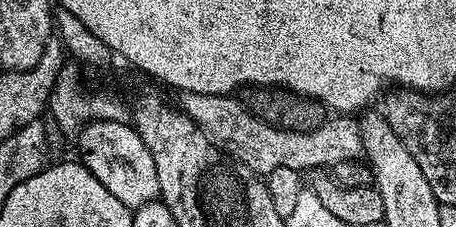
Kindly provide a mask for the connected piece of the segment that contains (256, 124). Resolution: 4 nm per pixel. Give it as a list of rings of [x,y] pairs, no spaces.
[[[179,93],[177,99],[178,108],[182,109],[185,115],[189,115],[189,119],[193,123],[197,123],[197,127],[201,127],[201,131],[205,131],[205,135],[215,148],[222,151],[228,158],[234,159],[244,170],[252,169],[252,174],[266,175],[273,172],[277,167],[293,167],[300,171],[323,171],[327,165],[339,165],[342,161],[351,161],[355,156],[364,152],[363,136],[359,130],[358,120],[351,115],[331,115],[324,125],[308,127],[306,129],[280,129],[278,125],[271,125],[267,121],[262,121],[259,117],[255,117],[247,109],[246,104],[242,100],[238,101],[235,95],[201,95],[200,93]]]

